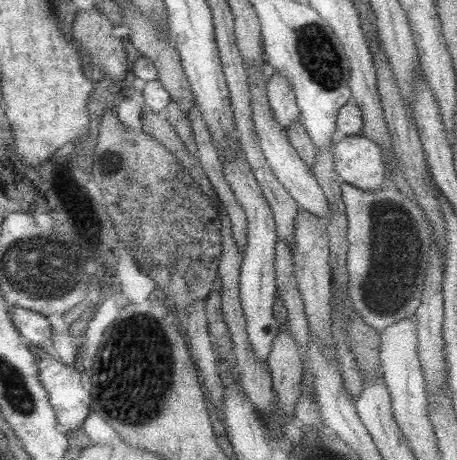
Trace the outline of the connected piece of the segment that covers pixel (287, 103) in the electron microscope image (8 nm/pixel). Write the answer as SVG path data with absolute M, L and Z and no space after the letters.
M272 73L265 82L265 95L274 121L286 129L298 119L294 94L283 76Z

